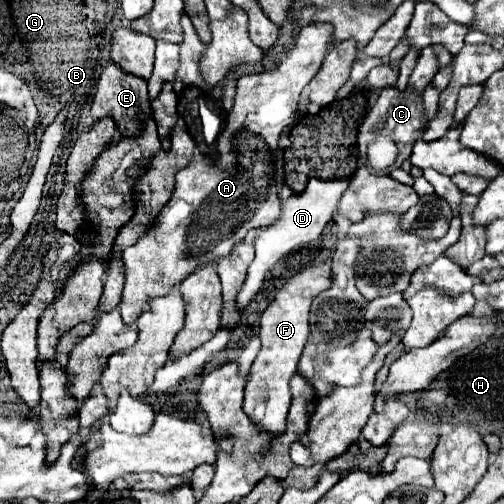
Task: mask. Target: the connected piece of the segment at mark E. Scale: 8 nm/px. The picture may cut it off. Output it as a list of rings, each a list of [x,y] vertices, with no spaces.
[[[109,62],[107,68],[103,70],[101,78],[99,78],[91,116],[93,116],[93,120],[101,120],[103,116],[111,116],[117,124],[117,130],[123,136],[135,136],[135,132],[139,132],[139,116],[141,114],[151,116],[151,104],[149,102],[151,100],[149,100],[149,94],[147,94],[147,82],[143,78],[125,74],[117,64]]]

